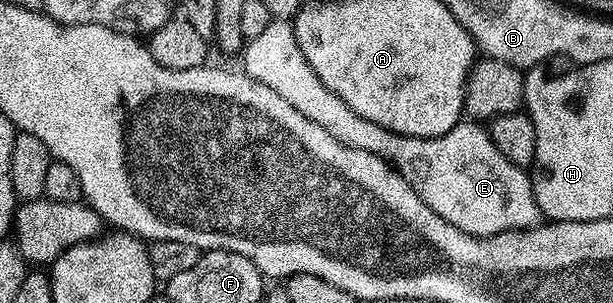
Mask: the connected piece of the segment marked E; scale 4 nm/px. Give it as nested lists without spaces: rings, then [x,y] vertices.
[[[273,19],[268,29],[245,44],[240,58],[246,74],[284,97],[284,101],[288,101],[296,113],[304,113],[308,121],[324,125],[336,141],[386,160],[416,189],[420,201],[424,201],[432,213],[444,217],[444,221],[456,225],[456,229],[486,239],[496,233],[526,231],[539,226],[543,214],[536,205],[533,178],[527,168],[512,165],[512,161],[496,149],[489,130],[481,122],[459,121],[440,137],[421,139],[389,131],[360,117],[316,77],[312,65],[308,65],[304,53],[300,53],[294,24],[289,19]]]

